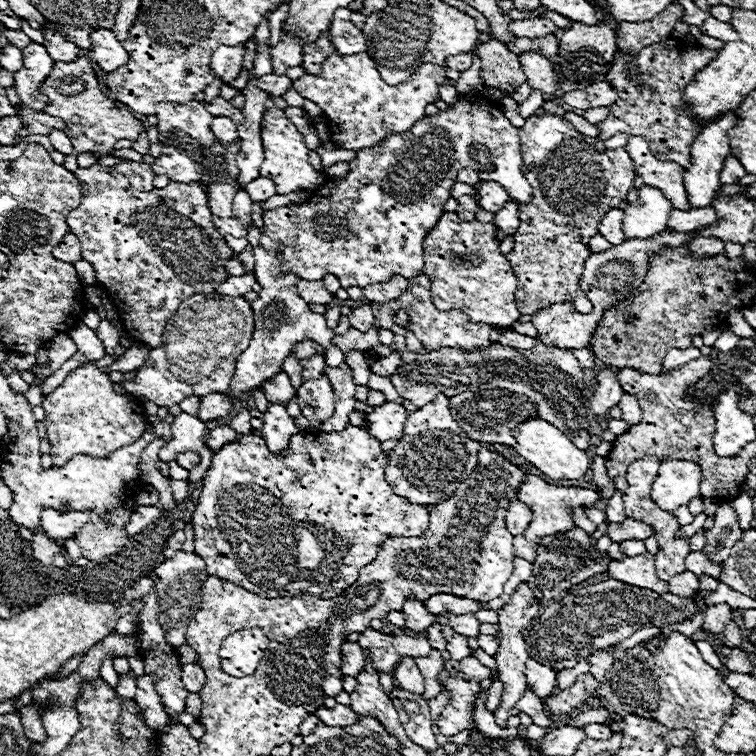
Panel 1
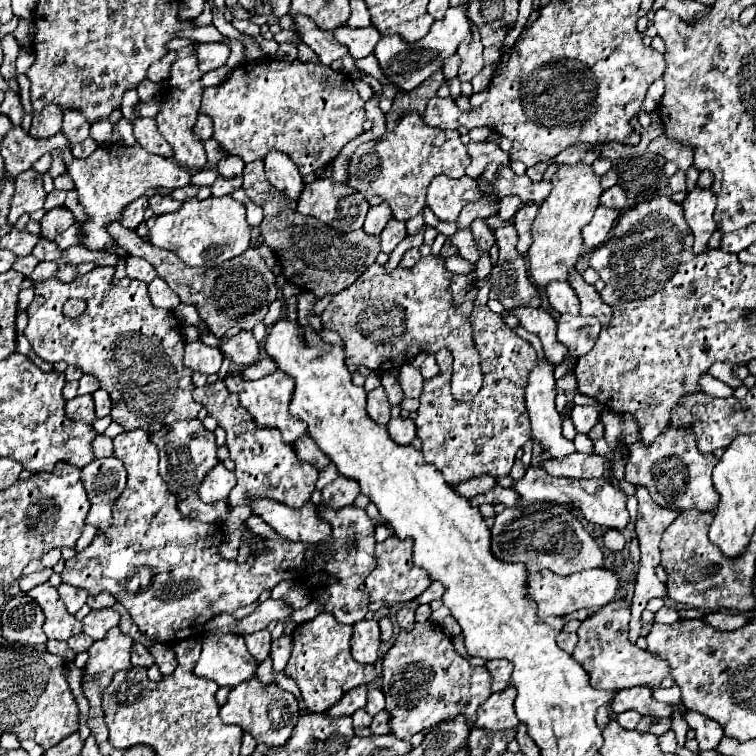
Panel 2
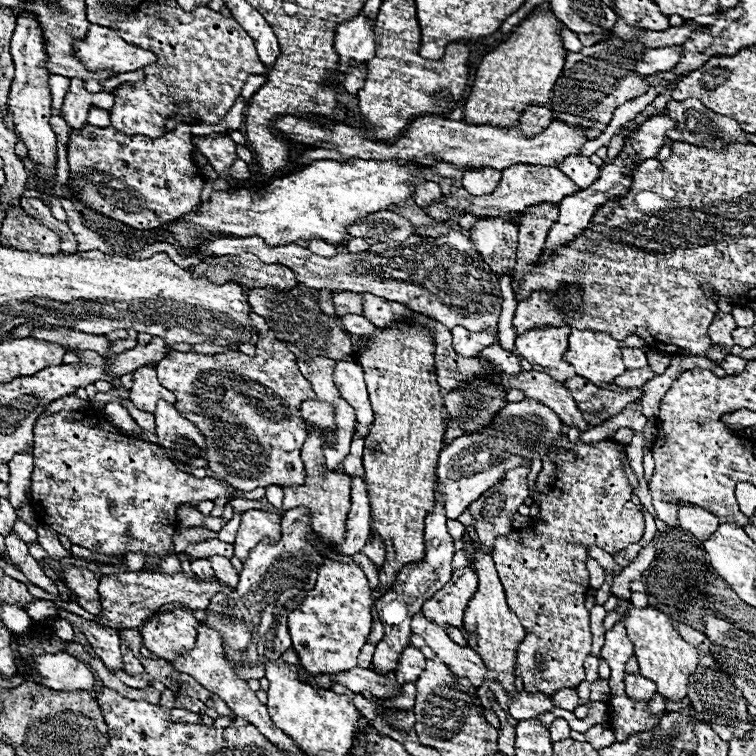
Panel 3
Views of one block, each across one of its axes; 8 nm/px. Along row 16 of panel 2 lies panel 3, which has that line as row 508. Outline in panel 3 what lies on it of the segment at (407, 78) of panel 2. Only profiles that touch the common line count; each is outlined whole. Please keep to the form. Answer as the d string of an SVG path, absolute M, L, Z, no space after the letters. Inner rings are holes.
M538 400L508 402L502 412L494 418L494 424L486 426L482 432L460 436L440 450L438 460L438 490L446 496L444 510L448 520L458 520L458 516L468 510L468 506L482 496L488 488L500 482L502 472L522 464L526 458L522 454L548 456L552 440L560 438L560 418L556 412L540 404Z

